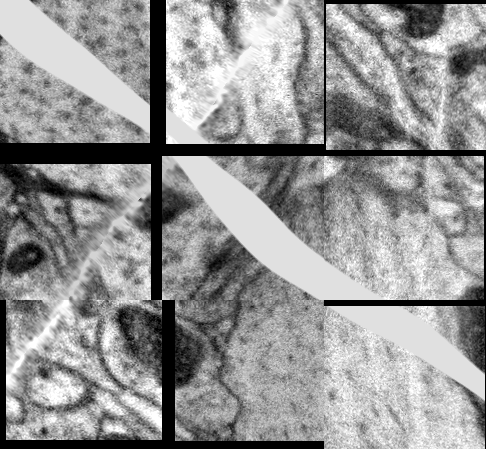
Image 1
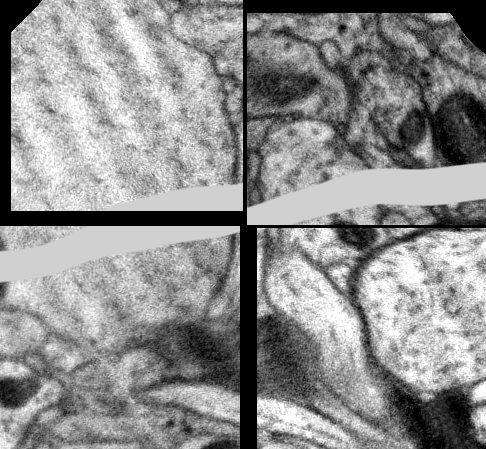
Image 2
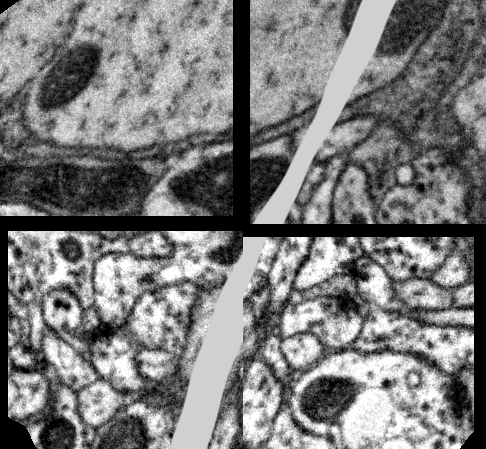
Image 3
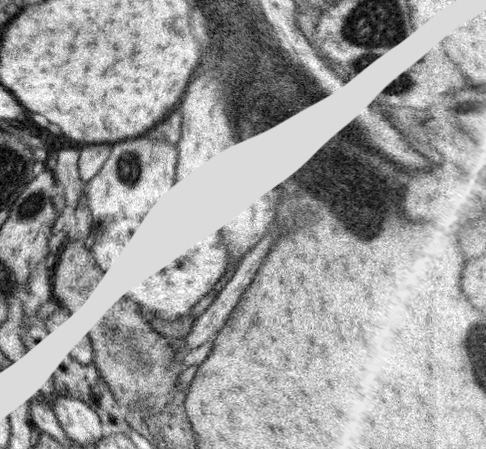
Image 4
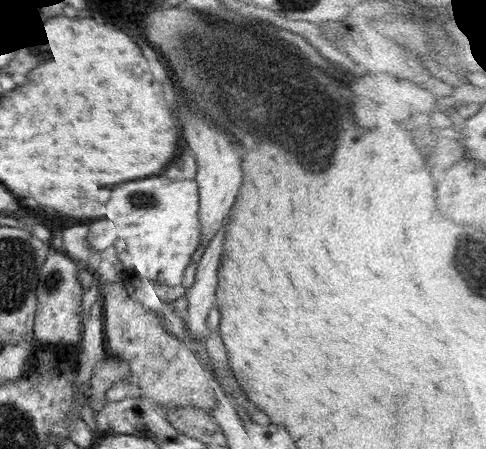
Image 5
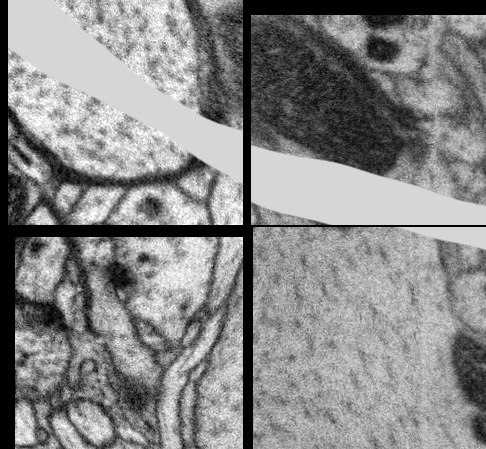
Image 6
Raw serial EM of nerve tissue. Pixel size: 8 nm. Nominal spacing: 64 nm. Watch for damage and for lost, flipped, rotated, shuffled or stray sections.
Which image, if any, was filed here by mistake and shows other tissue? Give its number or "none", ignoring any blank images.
3

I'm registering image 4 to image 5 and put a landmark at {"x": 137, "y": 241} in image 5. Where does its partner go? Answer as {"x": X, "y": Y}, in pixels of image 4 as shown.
{"x": 113, "y": 224}

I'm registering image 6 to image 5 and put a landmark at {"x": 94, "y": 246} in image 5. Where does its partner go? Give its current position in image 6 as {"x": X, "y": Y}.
{"x": 89, "y": 215}

